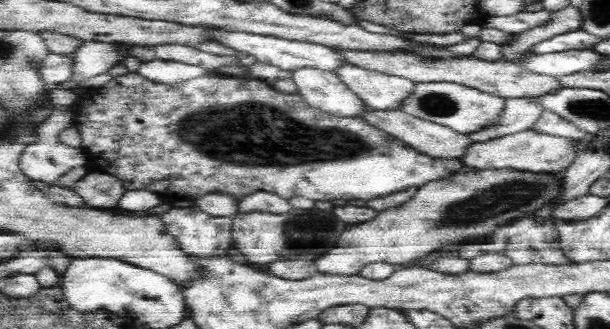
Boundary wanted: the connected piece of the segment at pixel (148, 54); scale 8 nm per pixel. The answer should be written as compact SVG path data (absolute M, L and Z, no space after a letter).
M104 41L82 42L72 56L74 60L73 81L79 85L84 79L108 74L112 67L123 64L130 57L138 59L141 63L154 61L158 57L153 47L130 46Z

